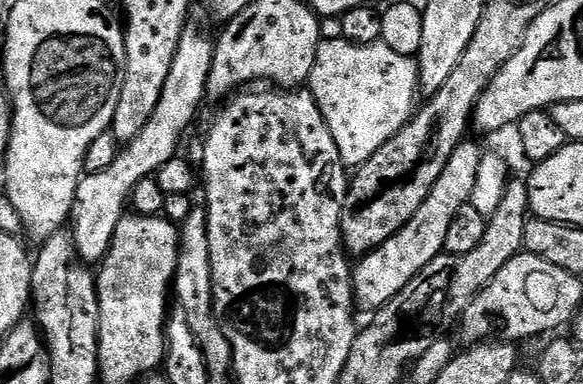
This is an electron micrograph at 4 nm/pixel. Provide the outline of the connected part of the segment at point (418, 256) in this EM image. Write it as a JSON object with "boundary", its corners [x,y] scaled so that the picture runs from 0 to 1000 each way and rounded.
{"boundary":[[[806,370],[787,375],[784,391],[777,391],[763,443],[756,443],[756,464],[750,464],[736,516],[722,526],[722,547],[715,547],[712,565],[688,599],[681,599],[674,620],[654,630],[654,641],[628,667],[614,669],[602,714],[602,737],[611,794],[621,810],[624,802],[630,818],[636,818],[660,799],[683,760],[702,745],[714,714],[743,682],[743,672],[762,664],[763,609],[777,578],[777,557],[784,557],[784,547],[806,523],[830,414],[832,396],[818,378]]]}

